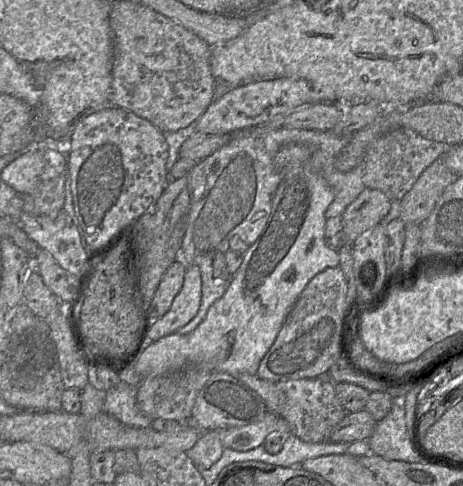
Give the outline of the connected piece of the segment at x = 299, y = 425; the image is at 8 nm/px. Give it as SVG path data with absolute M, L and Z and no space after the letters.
M319 378L276 382L286 395L281 416L288 422L292 434L306 442L329 441L330 430L347 414L336 396L335 384L334 381L323 381Z

